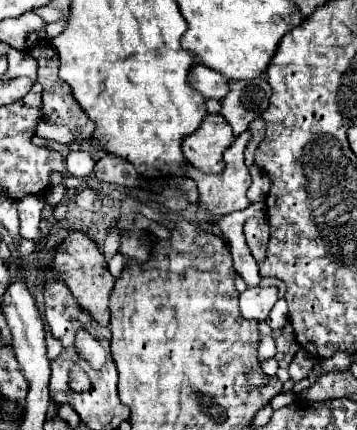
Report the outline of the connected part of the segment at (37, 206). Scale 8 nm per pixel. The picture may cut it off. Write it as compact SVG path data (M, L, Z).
M24 197L18 201L18 217L20 217L20 235L36 243L36 253L42 251L46 245L46 237L40 231L40 211L44 207L42 197Z

